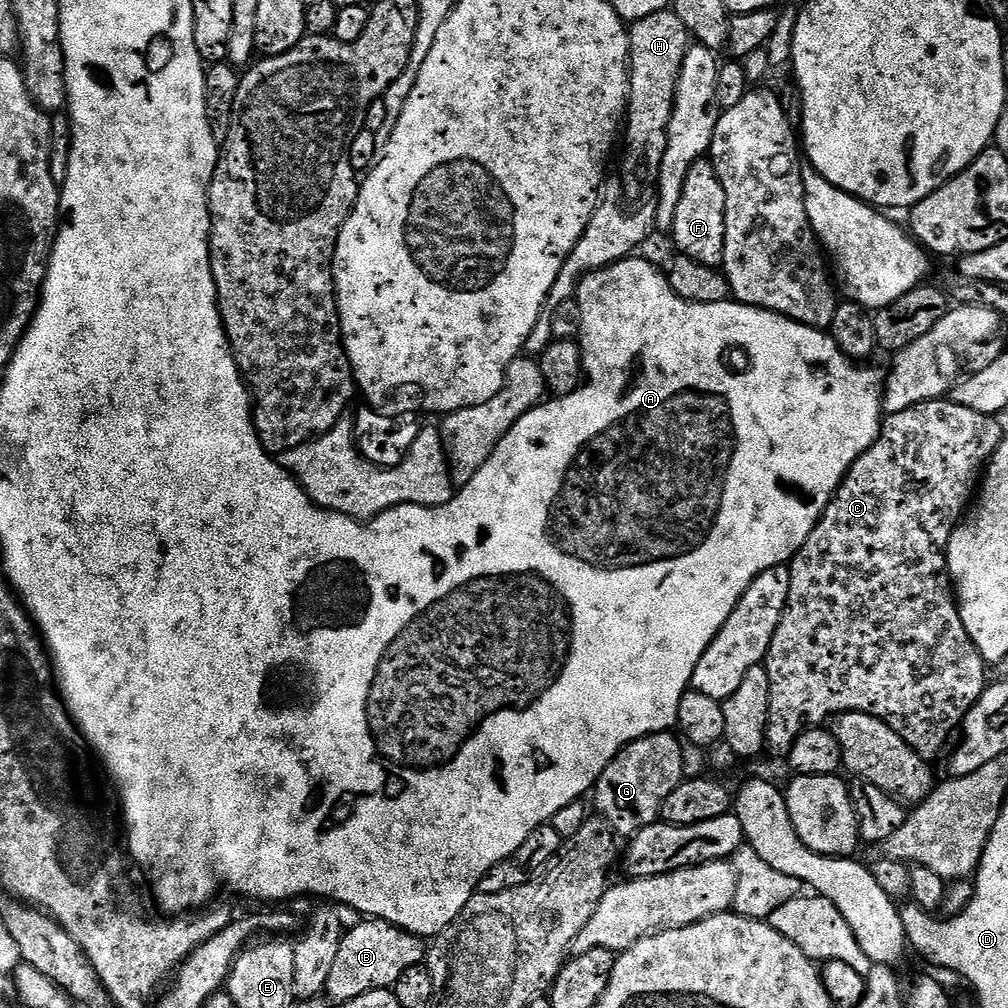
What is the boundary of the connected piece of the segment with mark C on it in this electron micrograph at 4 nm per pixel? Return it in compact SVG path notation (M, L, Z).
M951 398L927 400L918 406L910 406L901 412L893 412L880 425L880 436L873 441L861 456L850 466L844 481L837 486L832 501L820 515L810 538L797 550L790 561L790 594L782 622L774 630L770 650L766 657L766 667L770 678L770 710L768 711L769 749L788 754L792 744L808 729L819 729L841 712L865 712L885 720L919 756L933 758L944 748L944 743L963 725L964 715L978 702L986 687L984 668L986 661L970 638L966 626L962 626L959 607L954 599L954 589L948 575L948 543L952 531L969 511L974 500L974 489L992 459L1005 434L999 429L994 416L978 414L978 410L958 406Z

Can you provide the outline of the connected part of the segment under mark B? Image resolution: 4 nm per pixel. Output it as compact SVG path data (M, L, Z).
M364 918L352 929L345 931L340 937L338 955L334 958L334 966L330 970L330 978L326 989L329 1001L344 1005L347 1000L358 998L367 992L379 988L391 989L402 978L406 970L415 964L424 964L426 960L426 944L408 928L399 928L385 920Z

